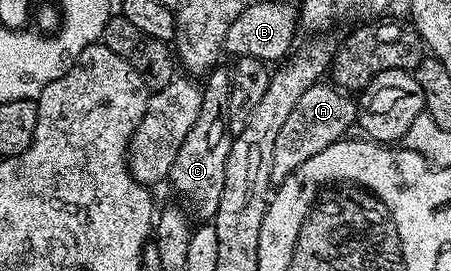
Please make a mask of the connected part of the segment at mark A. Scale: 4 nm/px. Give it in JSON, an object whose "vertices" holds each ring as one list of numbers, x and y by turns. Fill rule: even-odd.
{"vertices":[[322,80,307,88,307,92,299,96,295,108,291,108,291,116,287,116,283,128,279,128,279,137,275,140,275,156,271,158,274,183,279,184,284,178,291,176,291,172,295,172,295,168,299,168,303,160,311,160,315,152,323,152,323,148,346,137,352,131,349,129,357,126,358,105,358,99,352,93,328,81]]}

